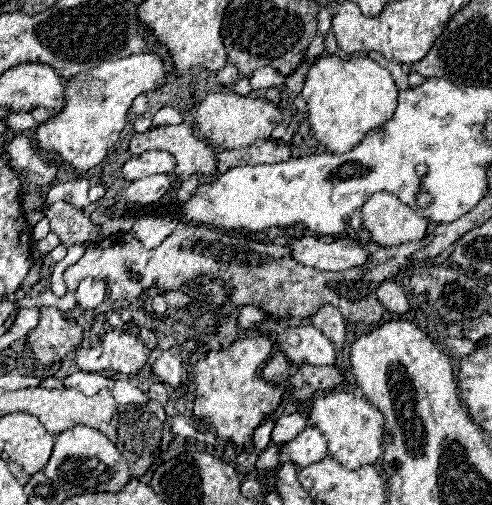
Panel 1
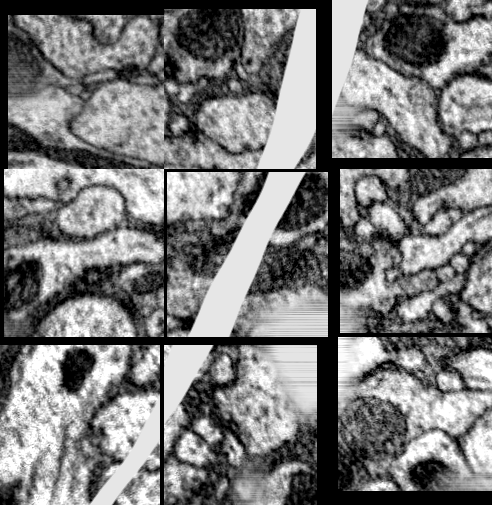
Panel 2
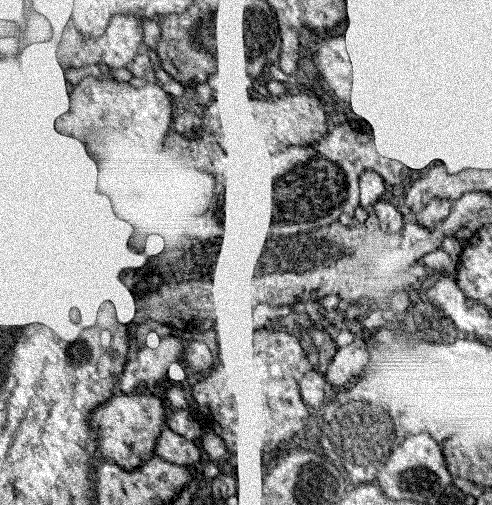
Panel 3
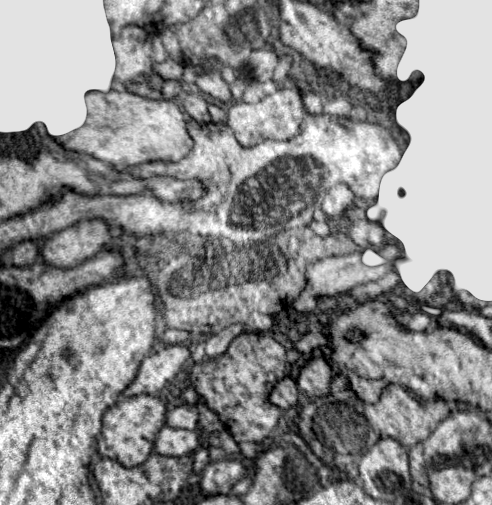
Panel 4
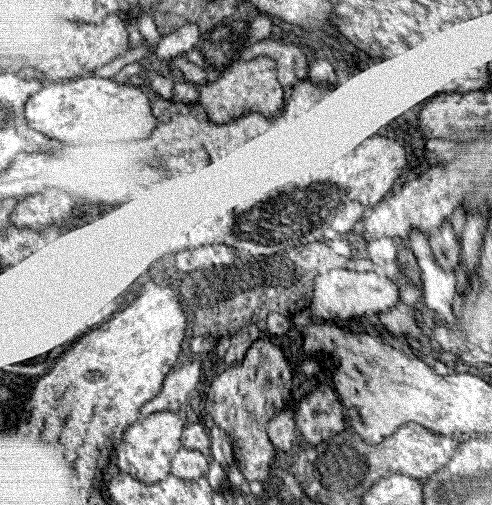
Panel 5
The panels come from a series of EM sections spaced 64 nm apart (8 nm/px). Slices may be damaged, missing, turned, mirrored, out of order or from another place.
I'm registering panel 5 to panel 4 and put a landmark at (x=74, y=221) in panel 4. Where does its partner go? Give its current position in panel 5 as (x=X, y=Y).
(x=44, y=187)

